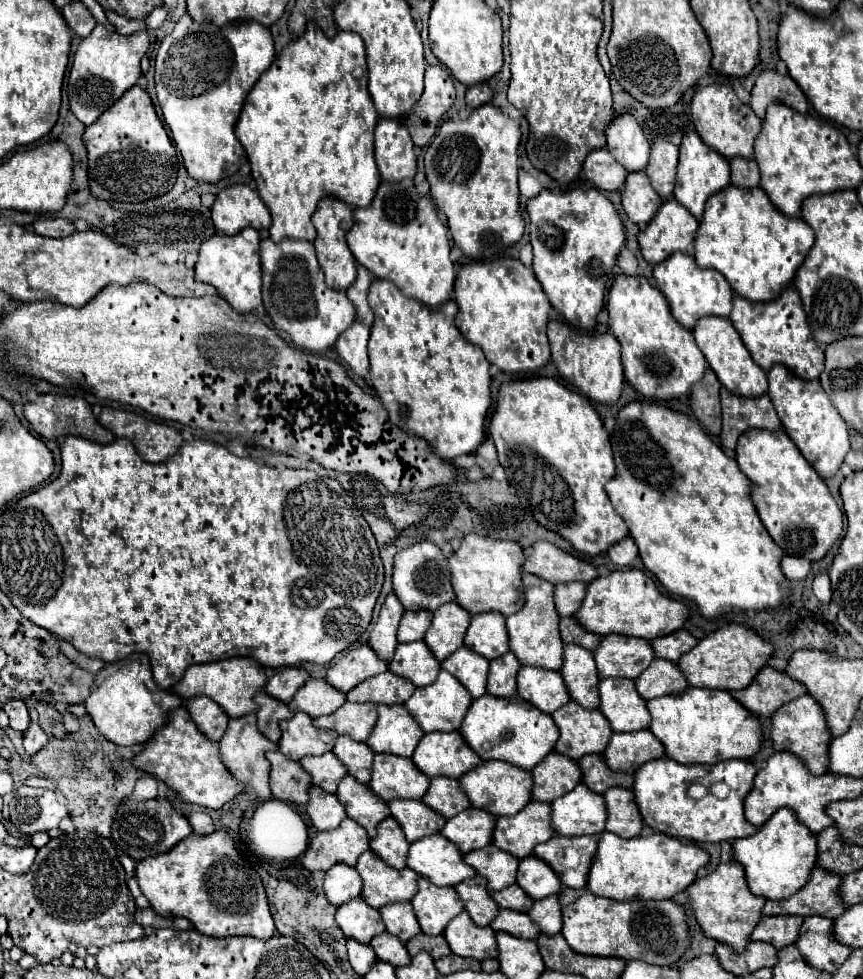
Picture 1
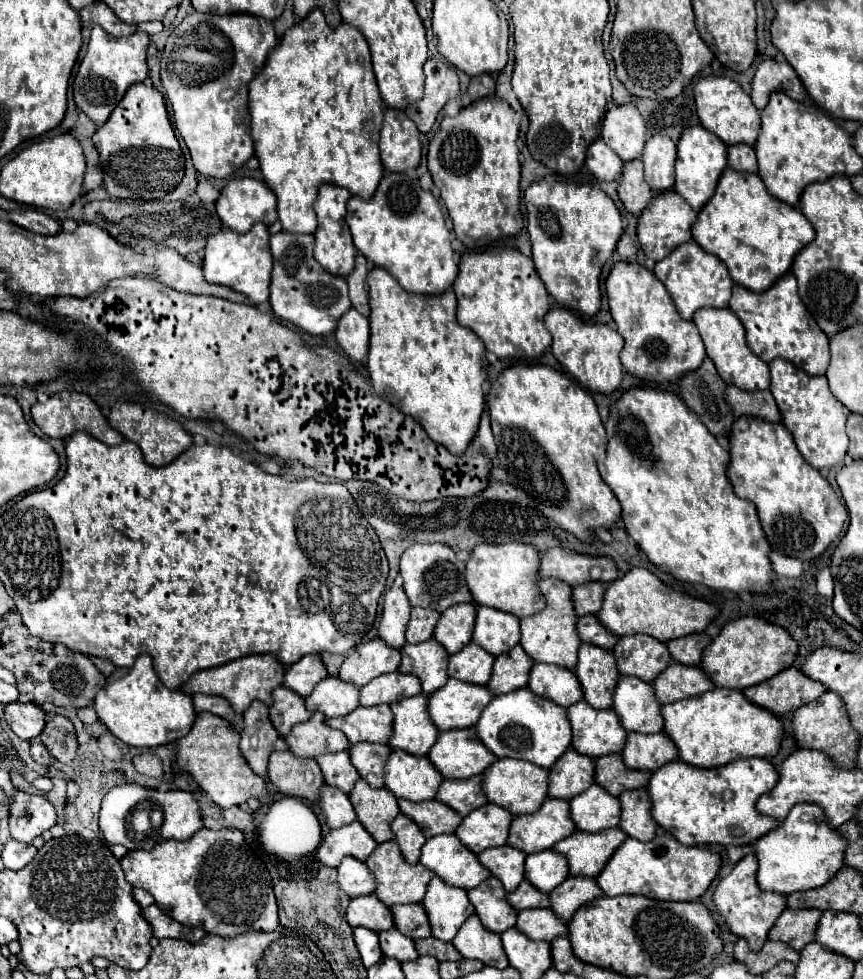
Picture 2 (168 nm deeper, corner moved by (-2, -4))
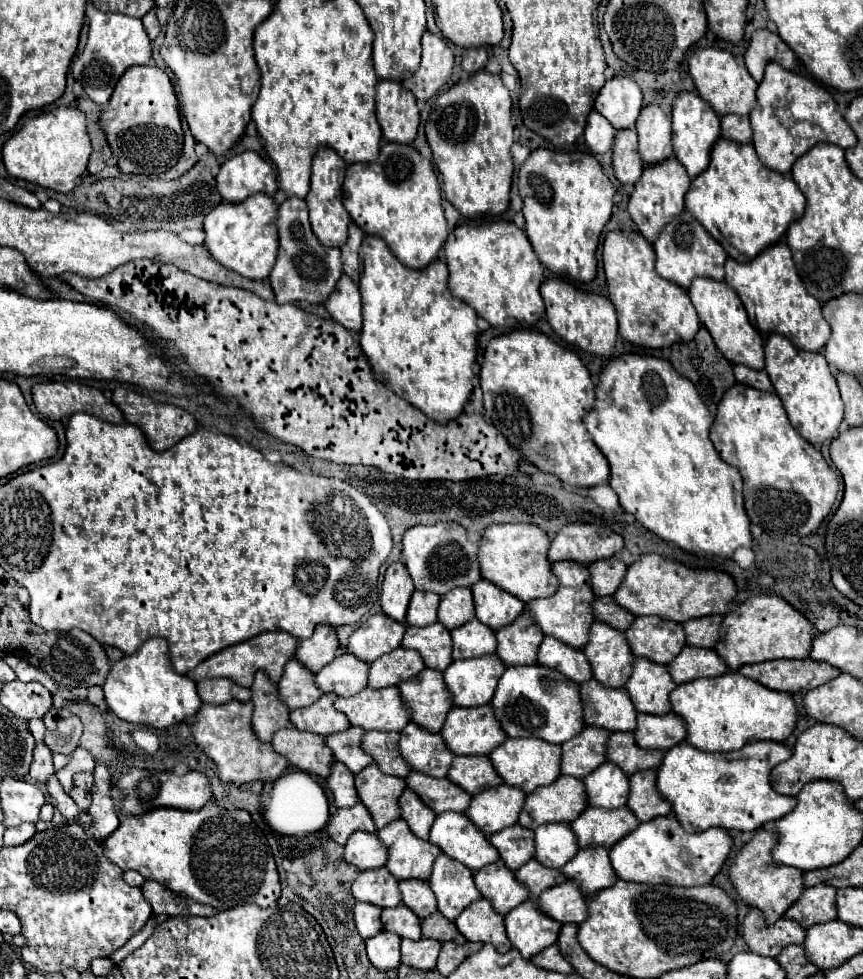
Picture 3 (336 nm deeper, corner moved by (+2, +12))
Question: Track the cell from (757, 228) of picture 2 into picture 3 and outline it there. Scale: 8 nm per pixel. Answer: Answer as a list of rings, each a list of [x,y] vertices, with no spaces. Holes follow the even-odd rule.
[[[718,138],[710,152],[708,168],[696,176],[686,192],[686,210],[712,234],[738,262],[752,260],[760,250],[778,242],[786,228],[804,212],[806,198],[788,174],[766,168],[752,144]]]

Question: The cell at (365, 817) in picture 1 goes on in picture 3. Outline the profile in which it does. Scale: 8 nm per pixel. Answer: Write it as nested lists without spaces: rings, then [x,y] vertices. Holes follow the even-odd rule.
[[[370,764],[356,774],[356,790],[360,794],[362,804],[370,810],[378,830],[402,816],[398,798],[404,788],[406,782],[402,778],[380,772],[378,764]]]

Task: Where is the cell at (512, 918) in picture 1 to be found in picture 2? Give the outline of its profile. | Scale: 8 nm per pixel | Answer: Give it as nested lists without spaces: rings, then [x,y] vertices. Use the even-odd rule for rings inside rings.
[[[548,908],[518,912],[516,928],[532,940],[544,940],[544,942],[554,940],[554,936],[566,934],[566,924],[562,924],[562,920],[558,920]]]

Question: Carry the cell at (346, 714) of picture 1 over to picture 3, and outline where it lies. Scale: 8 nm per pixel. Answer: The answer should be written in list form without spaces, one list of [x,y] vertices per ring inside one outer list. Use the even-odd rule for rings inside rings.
[[[396,686],[380,690],[364,688],[356,696],[338,698],[334,706],[348,716],[352,726],[360,726],[364,730],[400,732],[410,722],[410,708]]]

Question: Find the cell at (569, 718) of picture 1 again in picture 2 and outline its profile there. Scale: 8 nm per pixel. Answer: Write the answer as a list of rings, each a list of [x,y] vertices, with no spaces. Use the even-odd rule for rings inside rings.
[[[584,700],[566,710],[572,726],[572,748],[584,756],[600,758],[620,752],[626,742],[626,734],[618,724],[618,716],[608,710],[594,710]]]

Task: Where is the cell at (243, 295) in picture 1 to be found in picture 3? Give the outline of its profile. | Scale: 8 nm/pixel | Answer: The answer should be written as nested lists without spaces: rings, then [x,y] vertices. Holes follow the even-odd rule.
[[[254,194],[238,204],[222,202],[206,218],[206,248],[226,268],[252,278],[266,280],[272,272],[278,252],[278,228],[276,228],[278,204],[268,194]]]

